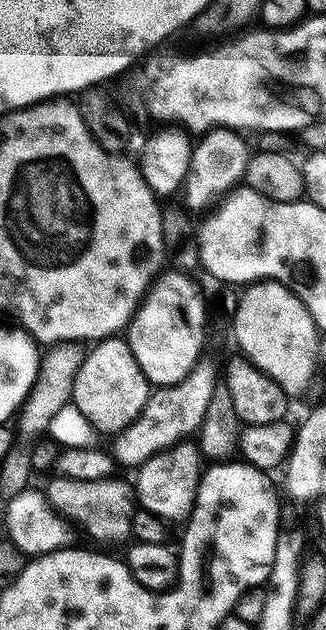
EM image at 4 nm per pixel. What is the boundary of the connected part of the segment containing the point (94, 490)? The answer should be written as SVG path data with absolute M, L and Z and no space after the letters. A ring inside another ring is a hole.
M60 475L48 478L49 486L43 492L49 498L54 512L65 521L76 524L93 541L130 540L133 531L133 511L135 508L135 489L132 484L120 481L114 475L107 479L71 479Z

